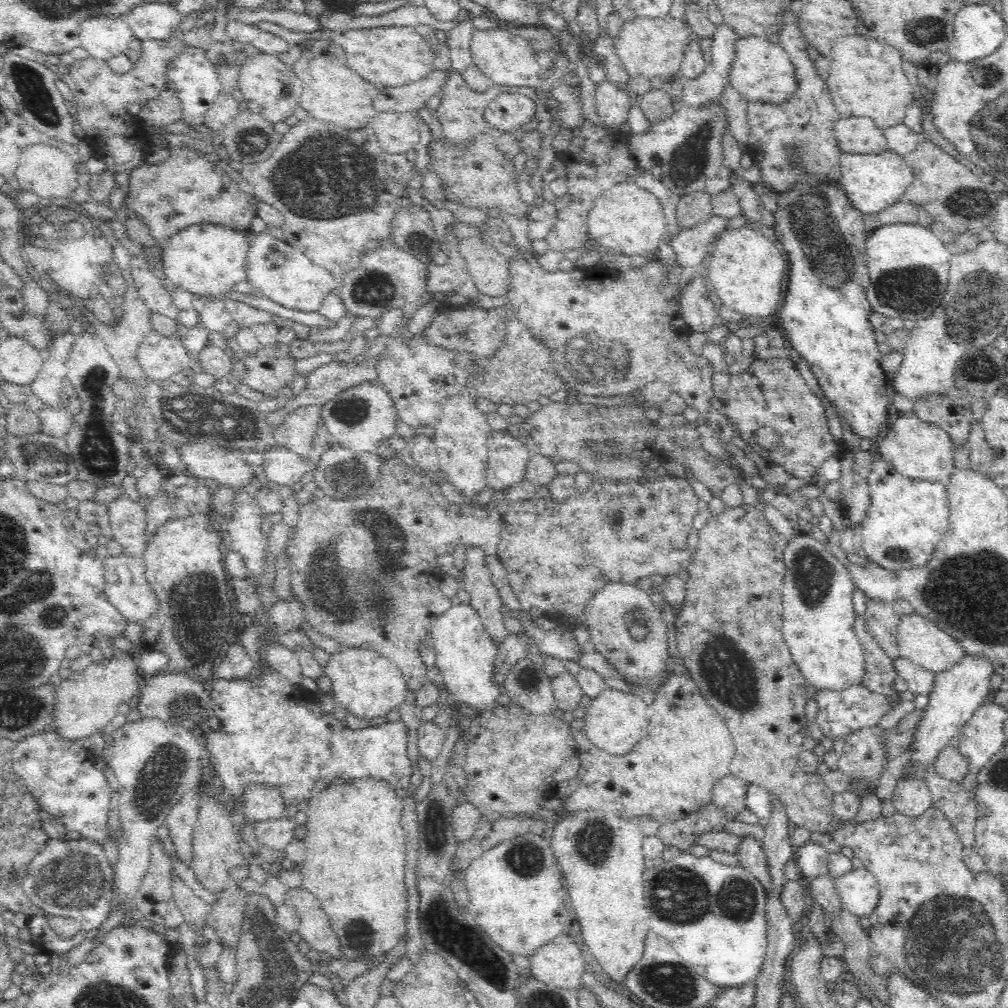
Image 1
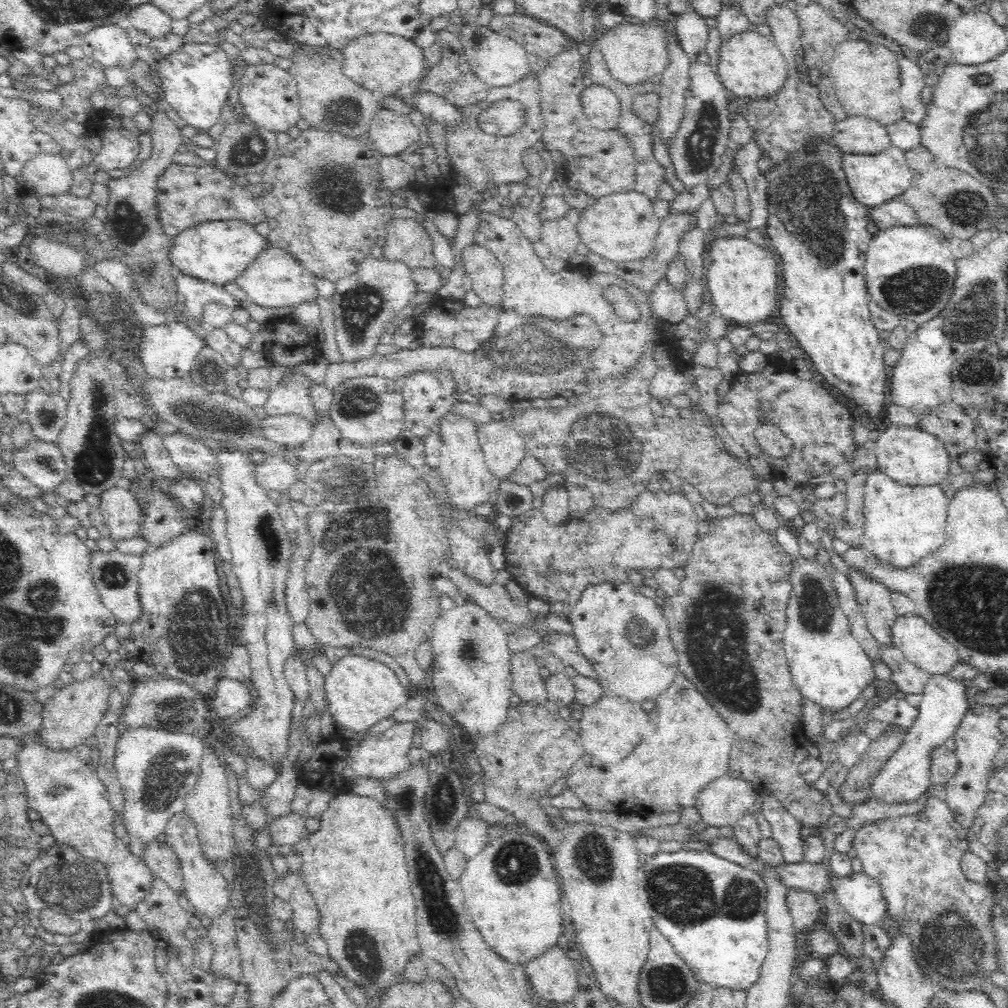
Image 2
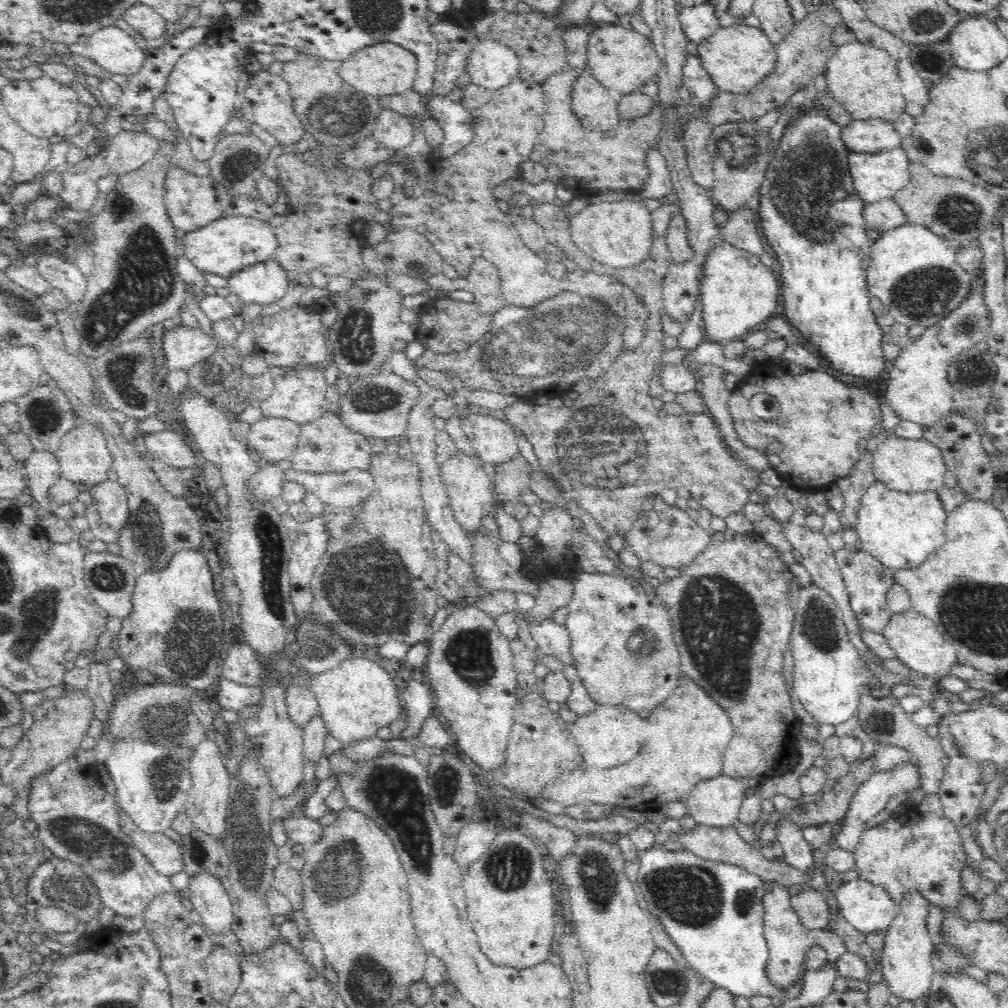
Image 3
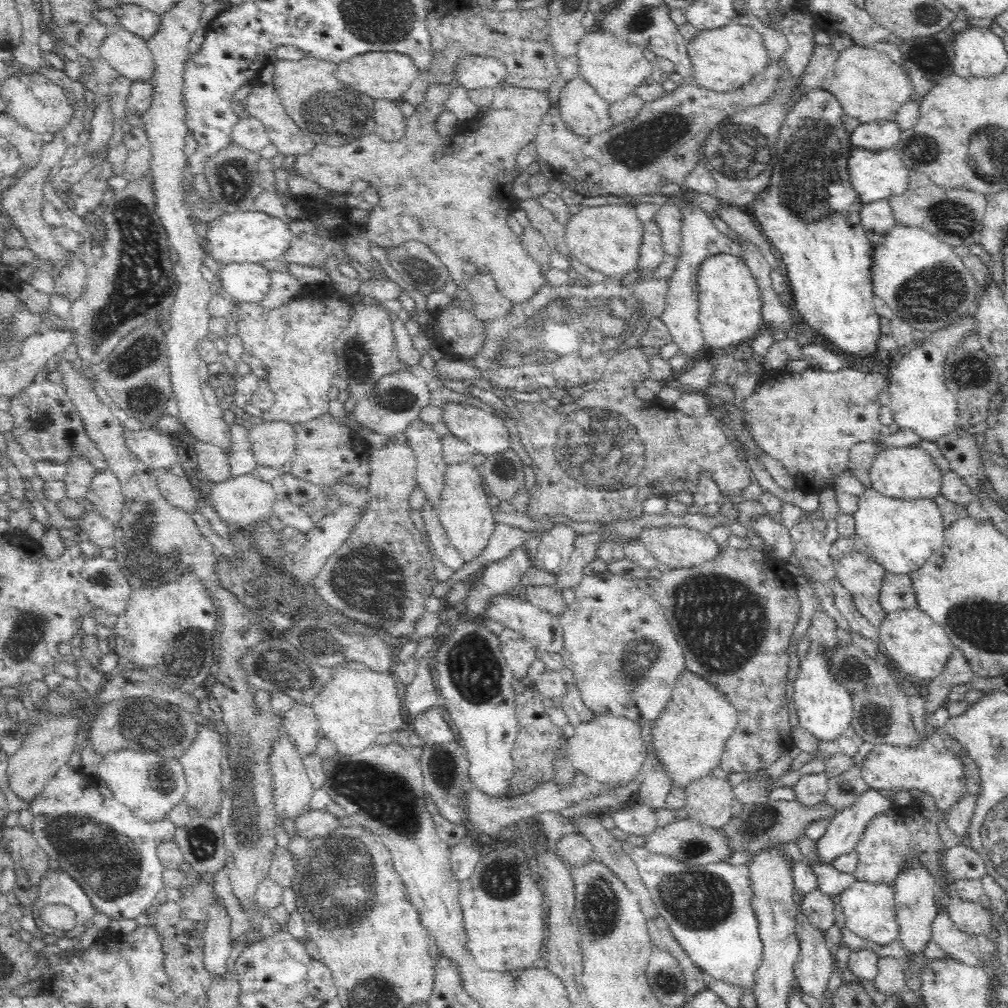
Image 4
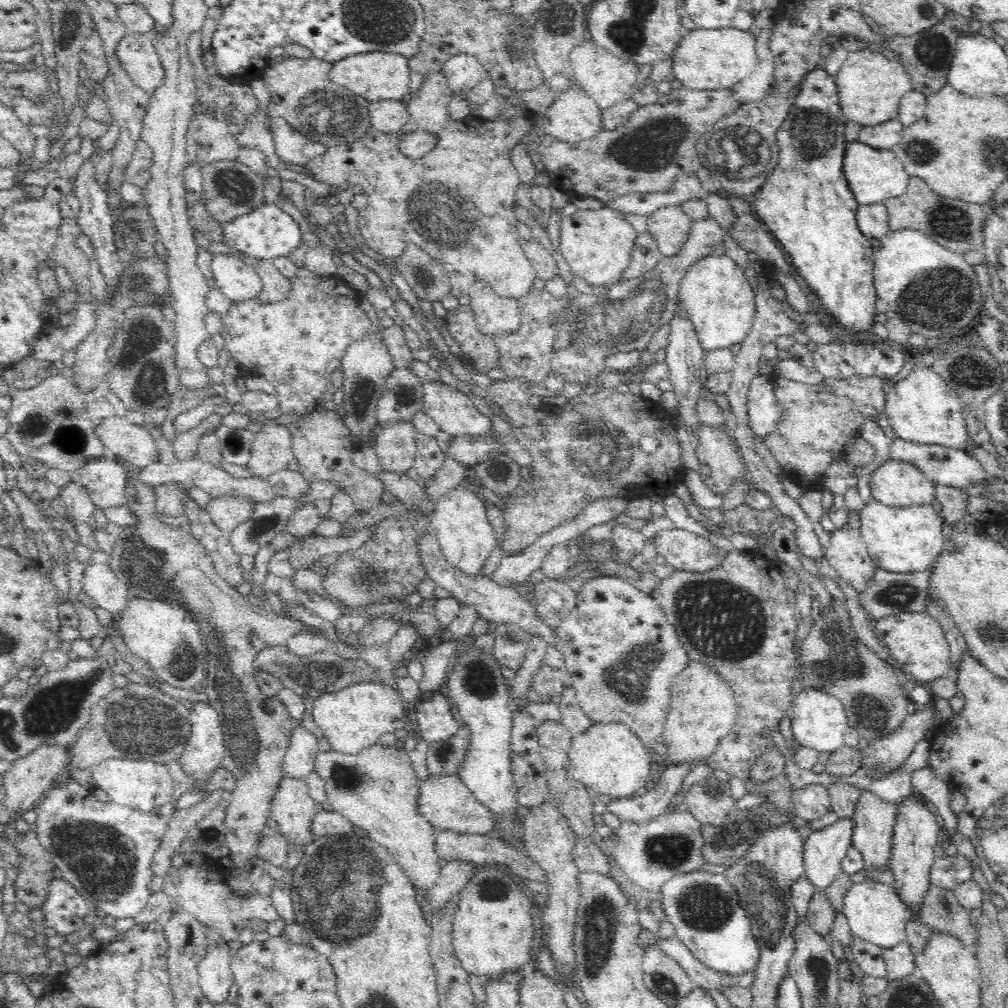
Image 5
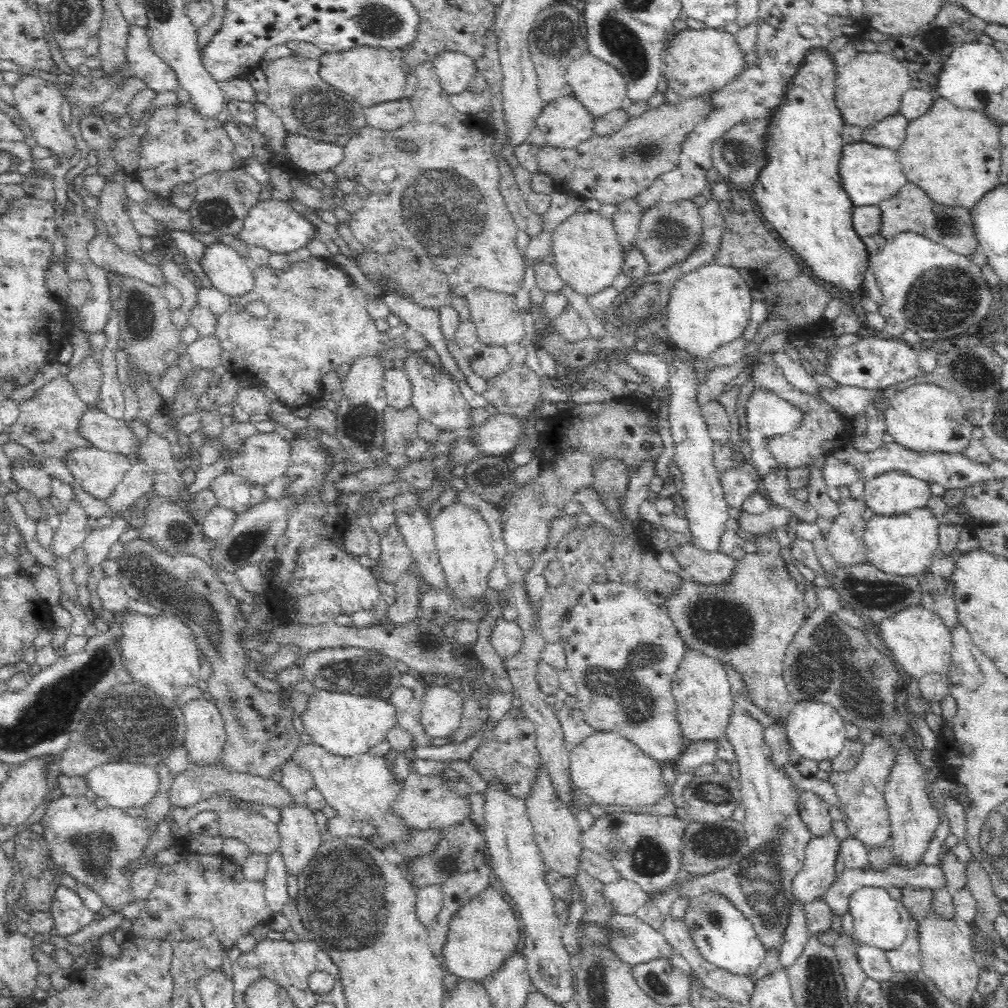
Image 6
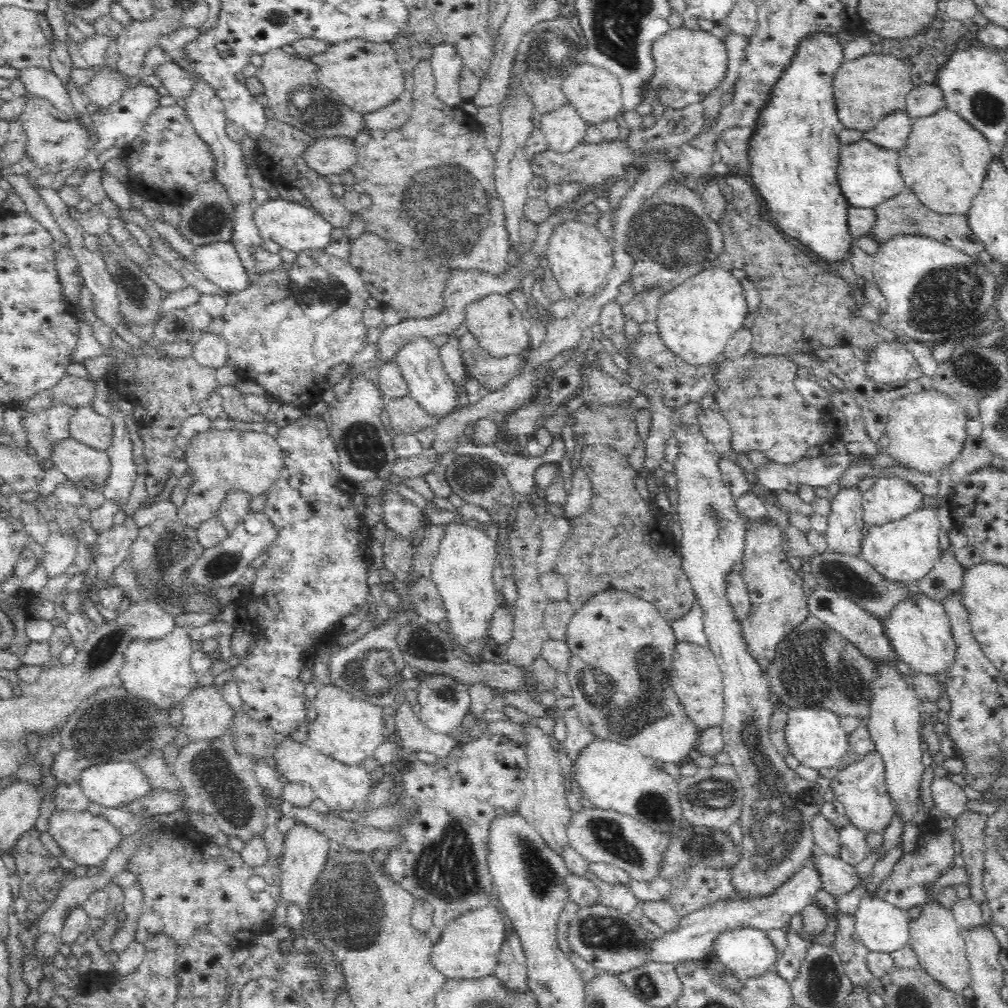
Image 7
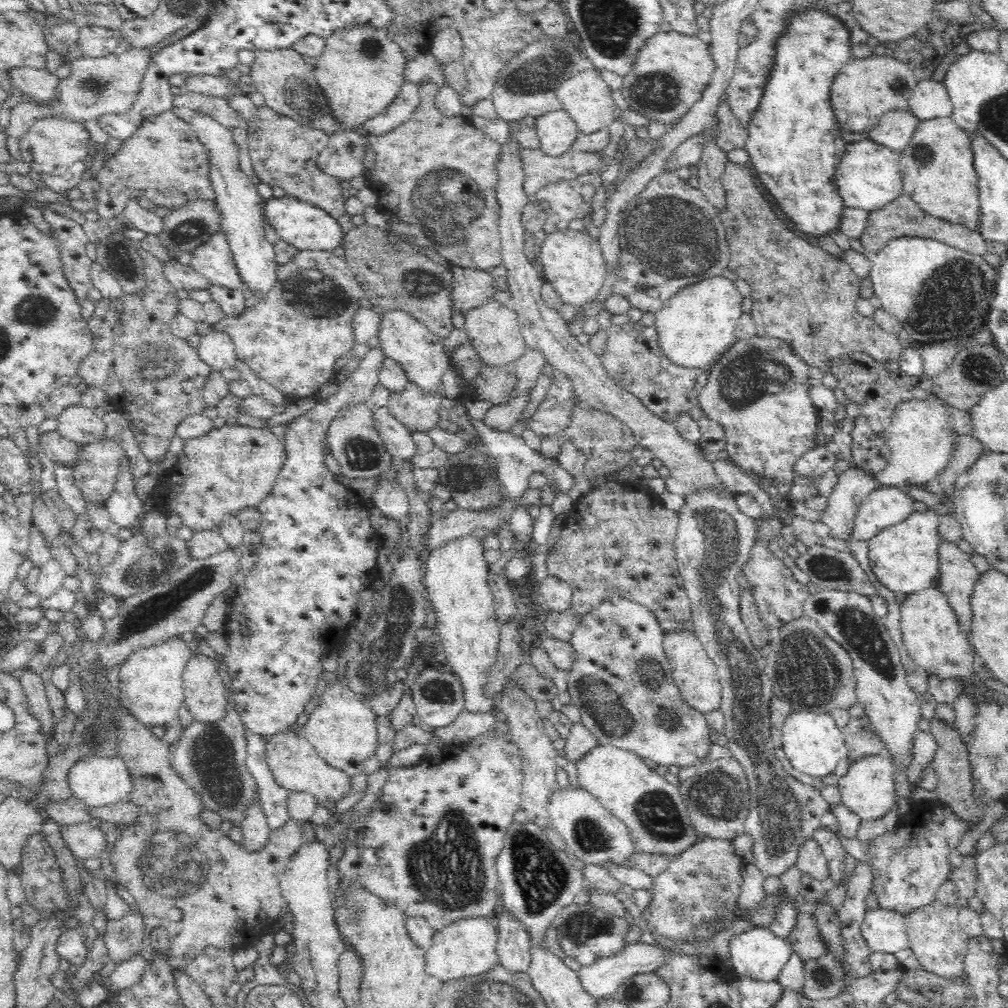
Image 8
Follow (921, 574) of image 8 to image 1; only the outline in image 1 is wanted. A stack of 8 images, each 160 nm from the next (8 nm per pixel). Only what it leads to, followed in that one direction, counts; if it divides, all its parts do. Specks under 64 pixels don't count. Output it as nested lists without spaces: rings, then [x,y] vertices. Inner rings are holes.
[[[884,459],[874,461],[868,476],[870,491],[870,506],[867,508],[865,520],[861,522],[861,538],[865,557],[885,568],[887,571],[908,570],[914,566],[926,566],[932,558],[936,544],[942,540],[944,532],[948,530],[948,516],[950,508],[947,485],[938,481],[915,479],[904,476],[896,471],[891,462]]]

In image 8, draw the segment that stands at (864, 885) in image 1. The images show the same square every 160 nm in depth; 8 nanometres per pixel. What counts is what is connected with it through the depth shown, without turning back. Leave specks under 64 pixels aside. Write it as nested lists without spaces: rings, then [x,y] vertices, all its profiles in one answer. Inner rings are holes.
[[[879,907],[866,911],[861,933],[873,953],[895,955],[909,946],[906,917],[894,910]]]

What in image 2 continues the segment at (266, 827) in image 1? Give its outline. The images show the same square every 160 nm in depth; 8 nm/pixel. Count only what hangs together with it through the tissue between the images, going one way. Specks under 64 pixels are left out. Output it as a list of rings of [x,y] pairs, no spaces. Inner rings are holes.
[[[290,812],[287,815],[269,821],[268,830],[274,846],[292,846],[301,838],[308,838],[303,813]]]

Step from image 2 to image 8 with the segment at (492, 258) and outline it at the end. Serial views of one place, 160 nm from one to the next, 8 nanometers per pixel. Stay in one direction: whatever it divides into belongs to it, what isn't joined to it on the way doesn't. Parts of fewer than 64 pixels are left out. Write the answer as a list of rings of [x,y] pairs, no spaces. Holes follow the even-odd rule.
[[[489,299],[476,308],[471,308],[465,314],[463,326],[469,340],[478,351],[478,355],[492,366],[502,366],[515,361],[526,352],[526,339],[521,333],[518,315],[511,304],[504,304],[495,299]]]

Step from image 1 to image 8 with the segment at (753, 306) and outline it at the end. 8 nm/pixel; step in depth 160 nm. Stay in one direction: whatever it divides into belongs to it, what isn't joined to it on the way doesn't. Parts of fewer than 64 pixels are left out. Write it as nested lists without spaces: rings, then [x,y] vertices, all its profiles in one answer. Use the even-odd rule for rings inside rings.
[[[723,275],[687,284],[656,312],[654,325],[660,348],[674,364],[709,370],[737,341],[735,330],[743,313],[742,298],[732,280]]]

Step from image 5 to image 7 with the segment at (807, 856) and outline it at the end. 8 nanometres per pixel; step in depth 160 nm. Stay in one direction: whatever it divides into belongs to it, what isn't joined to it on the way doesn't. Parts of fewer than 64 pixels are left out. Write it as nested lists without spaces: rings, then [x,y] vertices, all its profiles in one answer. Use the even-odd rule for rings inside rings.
[[[810,858],[808,863],[794,876],[791,876],[785,884],[782,884],[782,887],[779,887],[772,896],[752,900],[741,900],[734,897],[716,901],[698,910],[694,909],[694,912],[683,916],[680,926],[674,932],[666,932],[660,938],[655,938],[652,942],[654,945],[652,954],[646,963],[650,961],[680,963],[686,960],[702,960],[711,951],[714,939],[726,929],[752,927],[767,931],[771,928],[785,928],[792,920],[792,916],[801,914],[806,906],[814,904],[816,894],[822,889],[823,883],[818,865]]]

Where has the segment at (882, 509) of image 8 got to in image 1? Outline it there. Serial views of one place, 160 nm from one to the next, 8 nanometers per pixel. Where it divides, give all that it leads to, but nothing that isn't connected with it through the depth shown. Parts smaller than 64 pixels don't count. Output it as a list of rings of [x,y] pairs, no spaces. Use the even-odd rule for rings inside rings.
[[[915,411],[908,416],[898,415],[885,437],[878,442],[877,447],[881,458],[891,462],[896,467],[896,471],[904,476],[938,481],[947,485],[949,478],[956,471],[954,450],[957,446],[950,437],[950,433],[937,424],[918,418]]]

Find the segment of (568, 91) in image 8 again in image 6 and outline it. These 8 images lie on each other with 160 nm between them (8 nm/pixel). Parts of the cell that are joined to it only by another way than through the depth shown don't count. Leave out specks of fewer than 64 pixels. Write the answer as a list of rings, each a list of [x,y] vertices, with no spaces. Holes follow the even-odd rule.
[[[590,52],[577,56],[568,64],[566,79],[572,87],[574,97],[582,101],[596,118],[620,108],[622,100],[627,97],[627,86],[620,70]]]

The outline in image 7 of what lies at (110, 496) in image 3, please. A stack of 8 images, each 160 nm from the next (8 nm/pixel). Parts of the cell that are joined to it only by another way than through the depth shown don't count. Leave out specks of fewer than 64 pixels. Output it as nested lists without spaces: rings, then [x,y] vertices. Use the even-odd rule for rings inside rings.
[[[74,438],[58,442],[50,457],[70,481],[80,483],[86,480],[98,489],[108,482],[112,472],[112,461],[107,451],[90,448]]]

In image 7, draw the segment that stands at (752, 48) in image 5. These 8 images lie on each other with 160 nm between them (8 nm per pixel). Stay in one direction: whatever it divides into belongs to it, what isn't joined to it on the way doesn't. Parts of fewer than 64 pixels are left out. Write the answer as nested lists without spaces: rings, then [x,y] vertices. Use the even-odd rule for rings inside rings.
[[[685,26],[670,29],[656,40],[653,55],[656,72],[646,84],[645,98],[665,108],[685,108],[689,104],[702,102],[726,78],[728,72],[728,49],[722,38],[711,31],[691,30]]]

